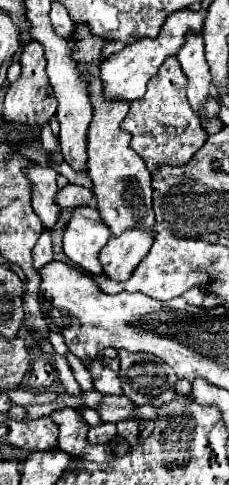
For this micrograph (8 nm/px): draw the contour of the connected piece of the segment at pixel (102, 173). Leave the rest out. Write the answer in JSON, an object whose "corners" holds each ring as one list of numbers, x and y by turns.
{"corners":[[78,25,72,55,78,61,78,71,88,81,88,93,94,105,94,117,88,129,88,177,92,179,94,197,98,201,98,211,104,225,112,235,120,235,128,229,144,229,156,233,156,219,152,211,152,189,150,171,146,169,142,157,130,149,130,133,120,129,120,121,126,117,128,101,108,101,102,97,102,85,98,79,100,51,106,41,94,37,84,25]]}

